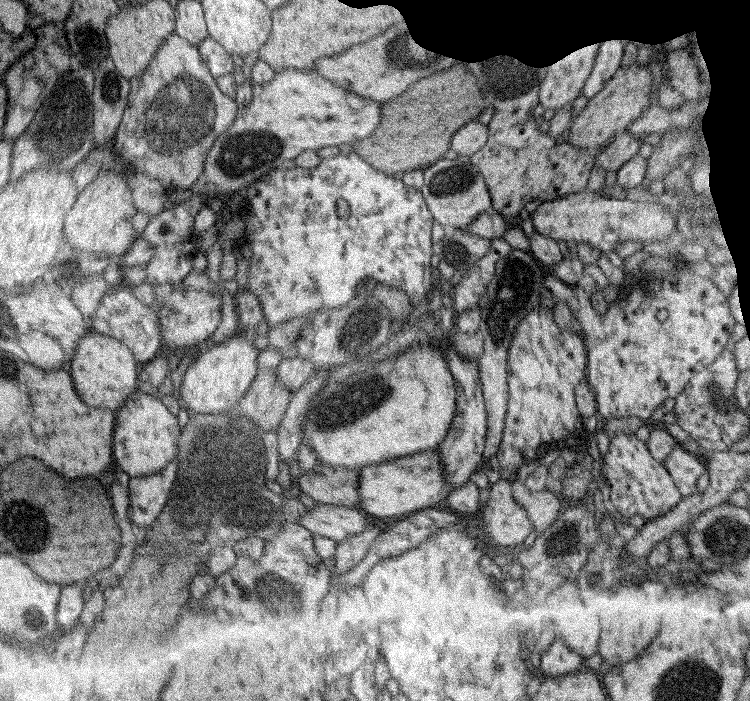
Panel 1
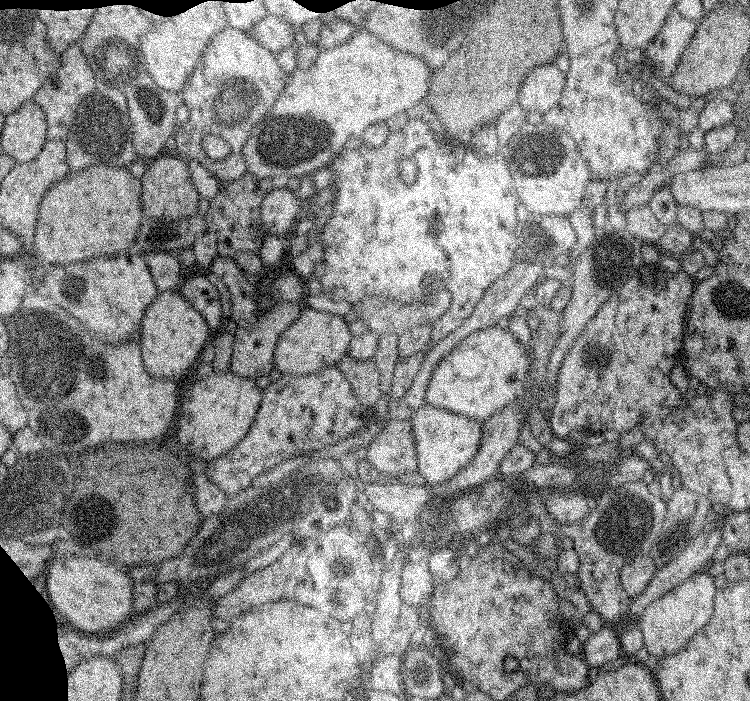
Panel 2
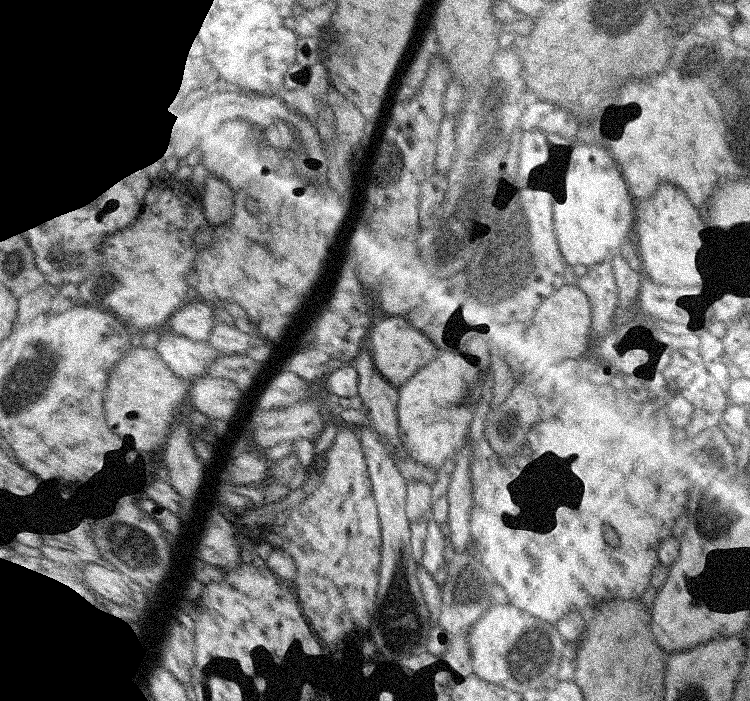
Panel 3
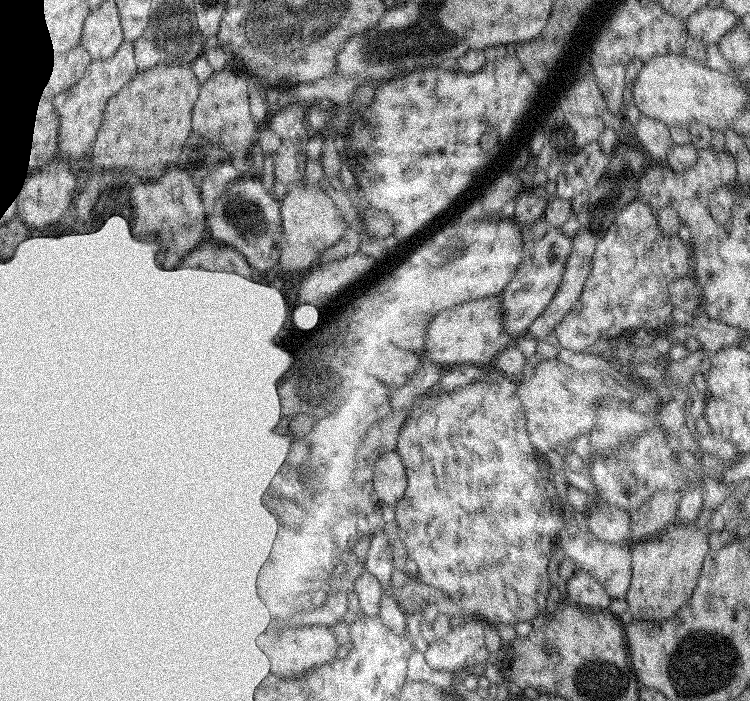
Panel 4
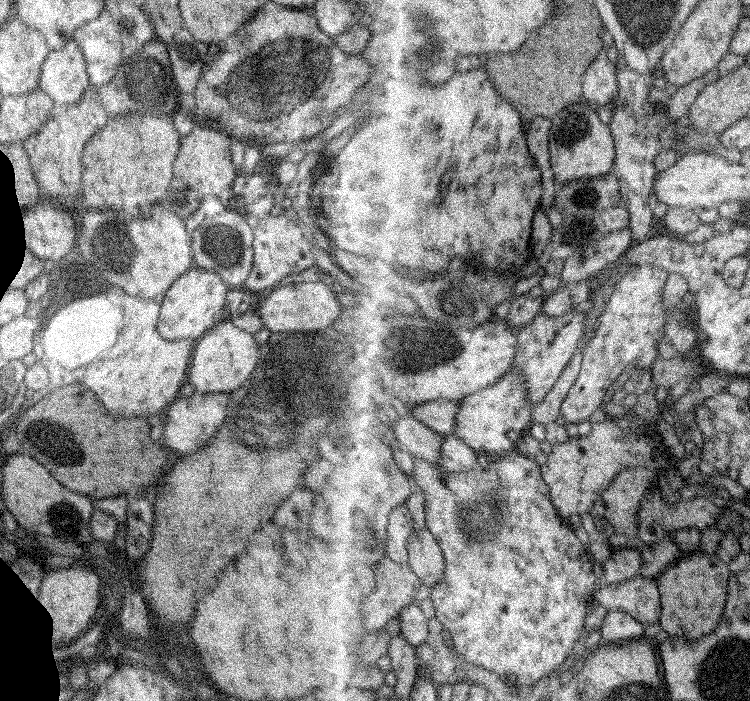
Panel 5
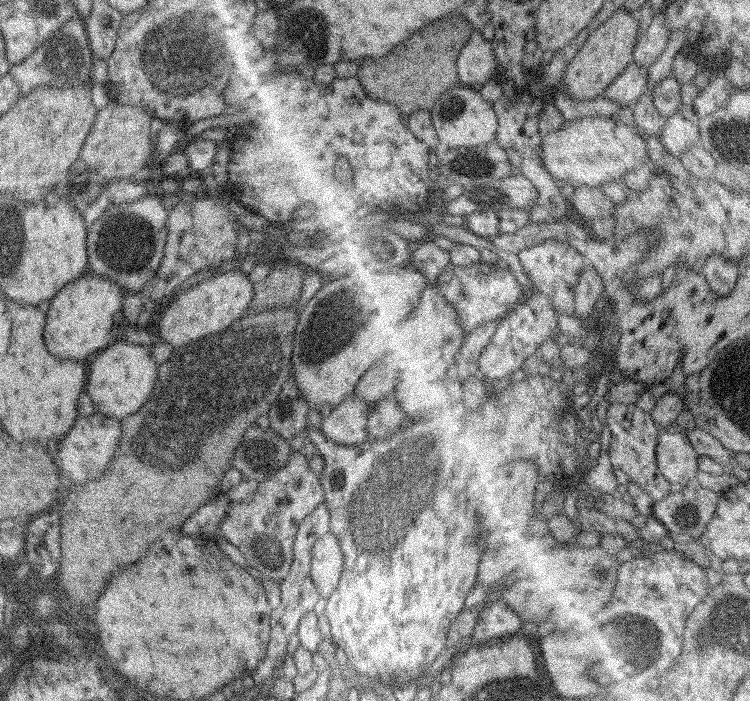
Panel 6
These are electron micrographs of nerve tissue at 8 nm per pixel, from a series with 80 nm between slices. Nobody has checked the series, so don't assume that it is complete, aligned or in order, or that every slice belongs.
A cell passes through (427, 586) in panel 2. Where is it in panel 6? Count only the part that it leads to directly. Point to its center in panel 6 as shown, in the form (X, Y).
(327, 567)

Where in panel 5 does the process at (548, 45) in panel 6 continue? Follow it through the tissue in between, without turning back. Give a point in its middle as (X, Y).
(705, 39)

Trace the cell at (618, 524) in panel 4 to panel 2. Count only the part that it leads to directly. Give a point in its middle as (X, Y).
(636, 576)

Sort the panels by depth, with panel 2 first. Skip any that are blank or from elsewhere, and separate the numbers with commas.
2, 3, 1, 4, 5, 6

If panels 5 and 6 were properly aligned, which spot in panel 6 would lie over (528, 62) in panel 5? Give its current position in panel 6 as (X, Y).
(402, 61)

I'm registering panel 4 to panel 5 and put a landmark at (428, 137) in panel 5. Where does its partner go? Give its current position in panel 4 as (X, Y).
(465, 115)

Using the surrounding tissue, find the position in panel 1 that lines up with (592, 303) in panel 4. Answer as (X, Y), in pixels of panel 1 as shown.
(519, 424)

